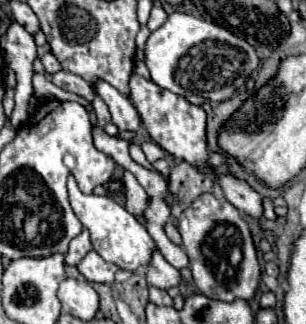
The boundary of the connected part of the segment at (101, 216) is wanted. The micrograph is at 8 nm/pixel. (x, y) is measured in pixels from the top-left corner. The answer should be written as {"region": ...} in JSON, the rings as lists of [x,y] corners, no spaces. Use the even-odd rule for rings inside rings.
{"region":[[[69,177],[69,181],[67,181],[67,189],[69,189],[69,203],[71,203],[75,215],[79,217],[83,227],[91,233],[93,249],[105,261],[115,263],[115,265],[119,265],[119,269],[125,269],[125,271],[137,271],[151,263],[151,255],[157,249],[155,241],[147,233],[147,229],[137,221],[137,217],[131,215],[117,199],[107,197],[107,195],[103,195],[103,197],[85,195],[85,193],[81,193],[81,189],[77,187],[73,177]]]}

